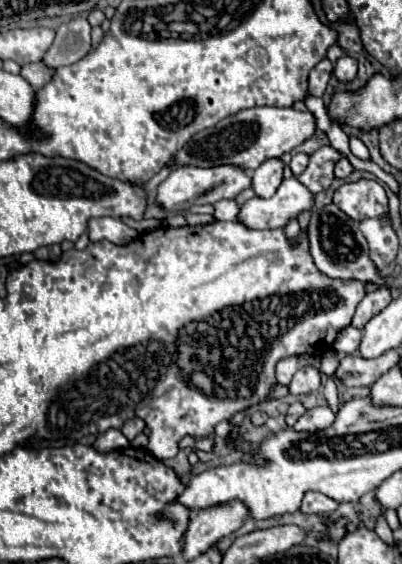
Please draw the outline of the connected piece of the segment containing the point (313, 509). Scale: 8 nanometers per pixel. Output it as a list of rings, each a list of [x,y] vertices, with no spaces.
[[[308,491],[306,495],[304,495],[304,499],[302,499],[302,507],[300,507],[300,511],[302,513],[306,513],[306,515],[312,515],[312,513],[332,513],[332,511],[336,511],[336,507],[338,507],[338,503],[334,501],[334,499],[330,499],[330,497],[326,497],[326,495],[322,495],[322,493],[316,493],[316,491]]]

